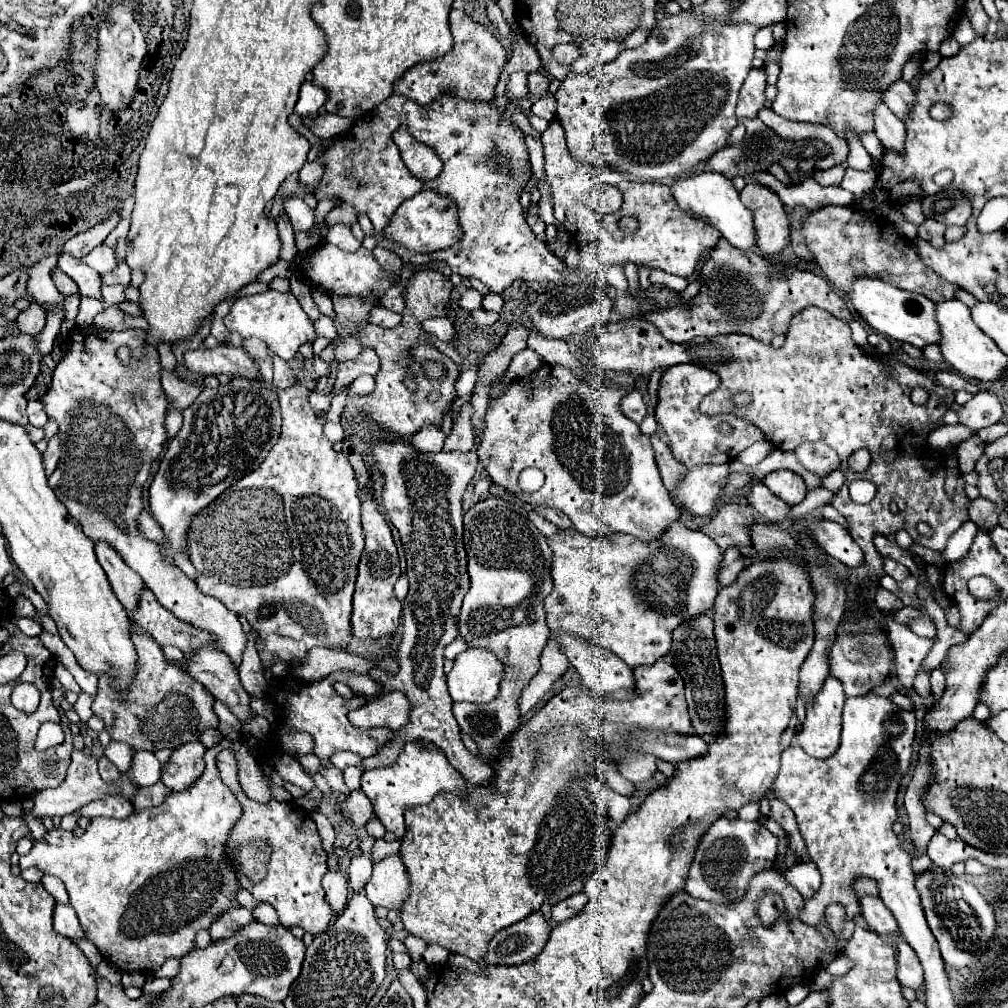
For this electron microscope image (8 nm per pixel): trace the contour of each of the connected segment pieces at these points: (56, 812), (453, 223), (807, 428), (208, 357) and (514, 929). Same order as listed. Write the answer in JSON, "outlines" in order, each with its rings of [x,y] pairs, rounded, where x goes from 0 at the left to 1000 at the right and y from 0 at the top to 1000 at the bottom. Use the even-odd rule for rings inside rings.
{"outlines":[[[[74,744],[72,750],[70,750],[70,760],[68,760],[64,778],[61,778],[59,782],[45,782],[43,786],[37,786],[33,790],[35,802],[33,802],[31,808],[33,810],[39,810],[39,812],[45,812],[45,810],[64,810],[64,808],[70,808],[70,806],[78,804],[86,796],[96,794],[96,792],[104,792],[108,788],[114,788],[114,790],[120,790],[120,792],[130,794],[136,784],[138,784],[138,780],[126,768],[122,768],[118,774],[114,774],[110,778],[102,776],[100,770],[98,770],[98,766],[96,766],[96,754],[92,750],[84,750],[82,746]]],[[[428,188],[416,190],[410,196],[402,198],[394,206],[386,224],[382,226],[382,234],[388,240],[394,240],[394,242],[398,242],[406,248],[418,250],[418,252],[428,252],[432,248],[439,248],[443,244],[449,244],[457,234],[457,226],[455,226],[455,218],[453,218],[453,206],[441,194],[434,194],[434,190],[428,190]]],[[[797,306],[795,310],[791,310],[785,315],[783,321],[783,329],[779,333],[779,343],[775,347],[767,345],[765,341],[753,341],[753,337],[745,337],[745,333],[737,333],[737,331],[715,331],[715,333],[707,333],[707,335],[689,335],[686,339],[678,339],[678,341],[670,341],[670,339],[662,339],[654,327],[646,321],[636,317],[610,317],[604,319],[600,323],[590,325],[588,329],[580,329],[576,333],[570,335],[570,343],[576,347],[578,353],[586,355],[594,365],[598,367],[624,367],[624,369],[632,369],[632,371],[646,371],[652,365],[664,365],[664,363],[672,363],[678,359],[684,361],[691,361],[697,365],[707,367],[709,371],[713,371],[715,381],[713,385],[703,391],[697,399],[695,399],[695,409],[697,411],[711,411],[711,409],[725,409],[731,413],[737,413],[739,417],[745,417],[751,425],[755,425],[761,433],[761,437],[773,444],[773,446],[789,446],[793,440],[797,438],[818,438],[822,440],[832,452],[834,452],[834,464],[838,466],[840,478],[834,482],[834,486],[828,490],[828,494],[824,496],[824,502],[828,506],[836,506],[836,512],[842,518],[842,530],[844,534],[852,540],[852,544],[858,550],[858,560],[852,562],[850,565],[844,565],[844,579],[848,581],[858,581],[864,583],[868,577],[872,581],[872,573],[876,571],[876,552],[870,550],[868,542],[866,542],[866,532],[872,530],[888,530],[892,526],[900,526],[904,530],[904,534],[928,548],[936,548],[939,534],[959,516],[959,500],[961,494],[955,490],[949,490],[947,494],[951,494],[951,500],[947,496],[943,496],[938,490],[938,464],[934,462],[930,468],[922,468],[918,462],[918,456],[922,452],[922,446],[918,446],[918,429],[920,425],[932,425],[936,411],[939,409],[939,401],[945,401],[945,387],[941,385],[932,385],[928,381],[928,377],[924,377],[922,371],[916,371],[912,367],[904,367],[896,361],[888,361],[882,363],[878,357],[868,355],[858,351],[854,345],[850,345],[844,337],[844,325],[828,315],[824,310],[813,308],[813,306]],[[910,383],[918,385],[922,389],[922,397],[920,401],[906,401],[904,399],[904,387]],[[731,389],[741,389],[745,393],[745,399],[737,405],[729,403],[727,399],[727,391]],[[852,444],[860,444],[864,450],[864,458],[866,462],[862,462],[858,468],[850,470],[840,462],[840,456],[846,448],[850,448]],[[850,474],[862,474],[868,482],[870,482],[870,490],[862,500],[848,500],[842,492],[842,480]],[[886,494],[896,494],[898,496],[898,506],[892,510],[884,510],[882,508],[882,498]],[[912,518],[920,518],[926,526],[924,532],[912,532],[910,530],[910,520]]],[[[215,343],[211,347],[186,347],[184,361],[195,371],[225,371],[225,373],[255,373],[257,365],[239,345]]],[[[527,905],[521,913],[495,923],[483,942],[481,956],[519,956],[529,952],[545,933],[549,917],[539,907]]]]}

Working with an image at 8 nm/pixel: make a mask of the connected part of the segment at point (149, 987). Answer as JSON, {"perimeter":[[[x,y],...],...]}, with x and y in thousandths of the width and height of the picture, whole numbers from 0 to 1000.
{"perimeter":[[[155,970],[151,973],[146,973],[141,982],[144,986],[154,986],[162,984],[170,977],[170,971],[166,970]]]}

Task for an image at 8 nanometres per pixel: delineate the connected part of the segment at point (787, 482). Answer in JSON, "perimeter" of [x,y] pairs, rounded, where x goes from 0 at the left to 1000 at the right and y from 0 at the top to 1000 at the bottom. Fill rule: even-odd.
{"perimeter":[[[769,466],[763,468],[757,474],[757,480],[769,490],[773,492],[777,498],[781,498],[783,502],[793,500],[799,490],[801,490],[801,482],[797,478],[797,474],[785,466]]]}

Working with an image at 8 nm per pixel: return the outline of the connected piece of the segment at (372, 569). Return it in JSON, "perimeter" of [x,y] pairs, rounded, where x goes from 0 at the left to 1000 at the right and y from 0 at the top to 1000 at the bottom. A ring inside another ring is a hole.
{"perimeter":[[[364,482],[360,484],[360,490],[358,490],[358,524],[360,524],[360,534],[362,534],[362,546],[356,556],[356,571],[354,571],[354,583],[350,589],[350,611],[348,611],[350,631],[358,635],[392,629],[396,623],[394,617],[398,611],[398,597],[390,589],[390,581],[394,573],[398,571],[396,552],[394,552],[394,544],[388,532],[388,524],[382,518],[376,506],[376,500],[372,498],[370,488],[372,486]]]}

